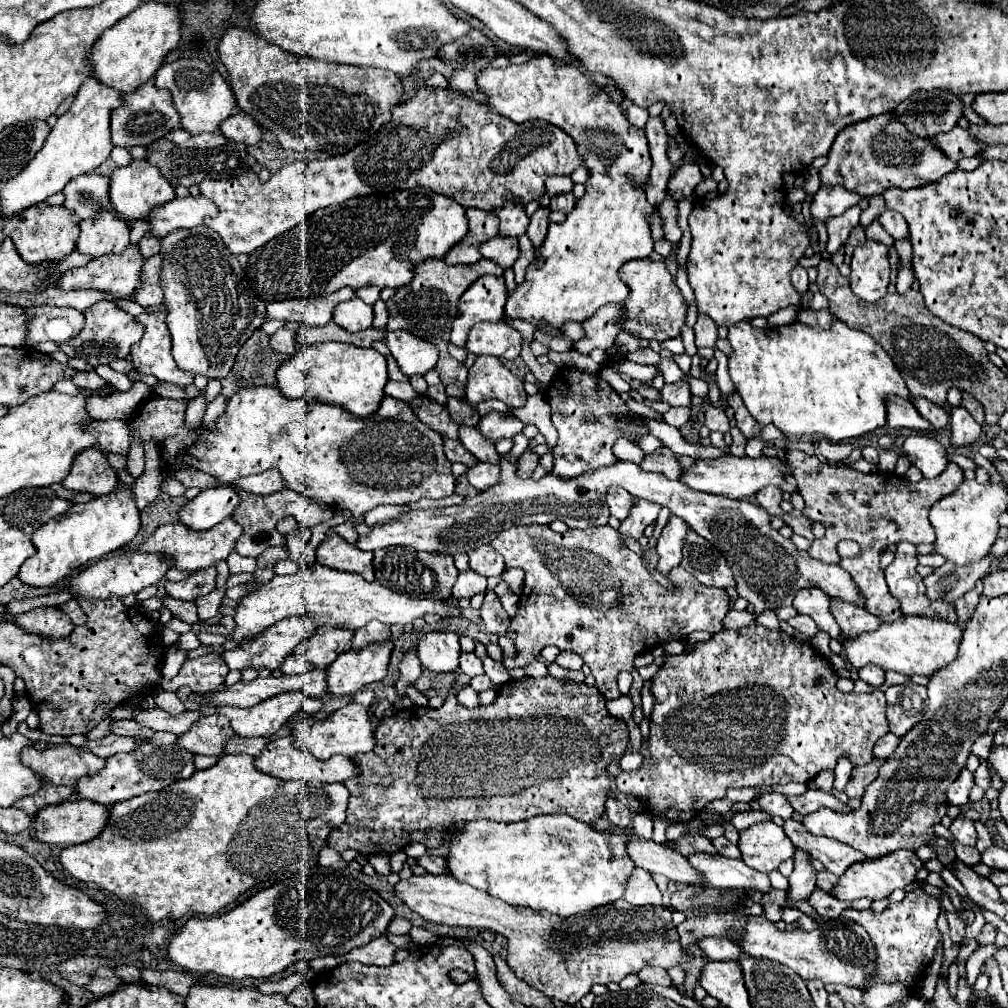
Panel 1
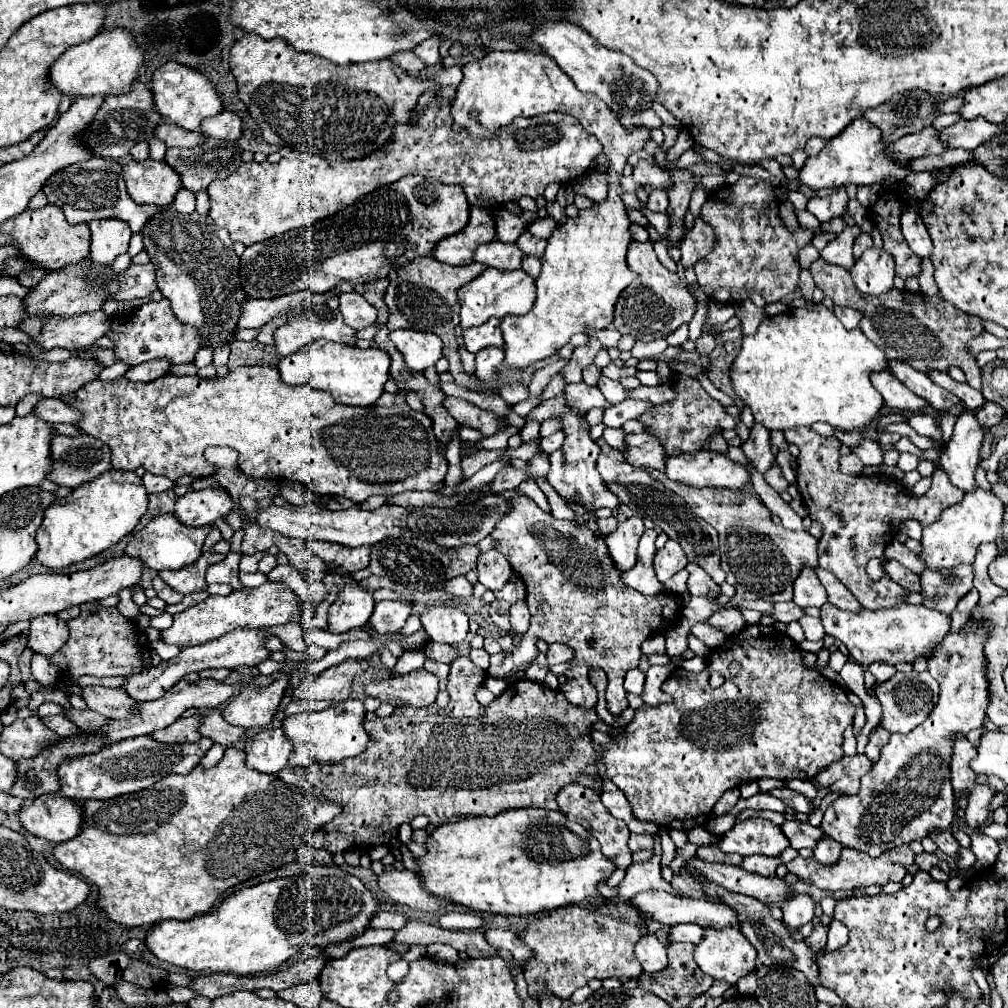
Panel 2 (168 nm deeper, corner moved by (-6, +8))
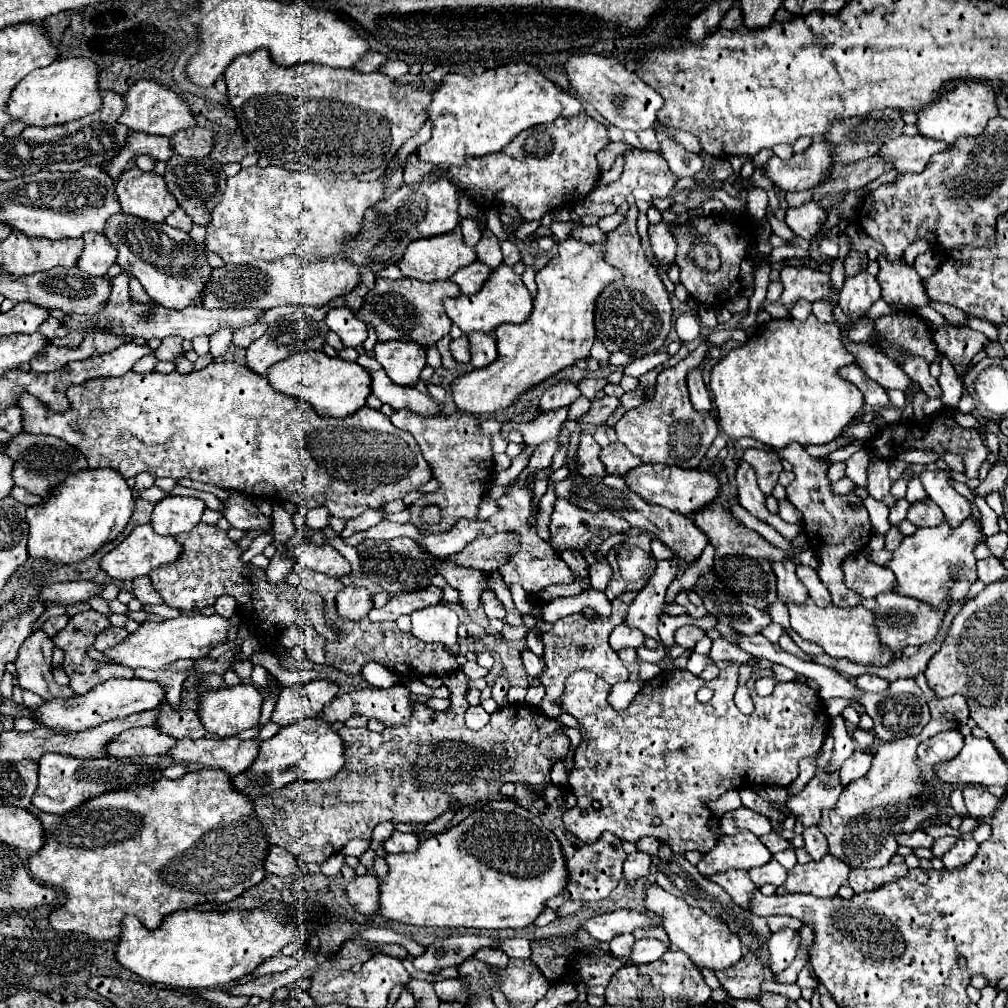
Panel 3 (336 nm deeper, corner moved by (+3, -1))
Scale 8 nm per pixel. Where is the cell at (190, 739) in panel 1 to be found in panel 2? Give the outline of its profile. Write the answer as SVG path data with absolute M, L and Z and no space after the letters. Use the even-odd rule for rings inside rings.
M195 713L189 719L181 717L175 723L171 723L169 727L155 731L153 737L157 741L163 741L163 743L195 743L201 737L201 733L199 733L201 719L203 719L201 713Z

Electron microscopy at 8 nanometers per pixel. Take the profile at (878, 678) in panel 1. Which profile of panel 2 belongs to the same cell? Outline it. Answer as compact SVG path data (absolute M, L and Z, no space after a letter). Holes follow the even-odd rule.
M873 663L873 665L869 665L869 671L875 675L875 679L881 679L881 683L883 683L883 681L891 679L897 669L887 663Z

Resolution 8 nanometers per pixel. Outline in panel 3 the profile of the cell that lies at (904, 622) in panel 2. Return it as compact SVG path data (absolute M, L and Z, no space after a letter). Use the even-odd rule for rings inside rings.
M812 598L806 600L806 604L786 604L790 614L790 628L804 640L816 642L824 648L826 654L832 658L848 658L858 664L874 664L874 666L886 666L892 660L892 654L888 650L882 650L876 628L874 628L874 614L862 606L856 608L840 608L836 604L830 606L816 606Z

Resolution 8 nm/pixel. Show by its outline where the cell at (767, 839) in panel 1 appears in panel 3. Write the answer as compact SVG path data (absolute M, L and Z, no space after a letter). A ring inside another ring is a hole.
M748 830L734 836L720 836L716 848L702 856L698 870L702 876L710 878L716 872L726 870L750 870L764 866L772 858L770 850Z

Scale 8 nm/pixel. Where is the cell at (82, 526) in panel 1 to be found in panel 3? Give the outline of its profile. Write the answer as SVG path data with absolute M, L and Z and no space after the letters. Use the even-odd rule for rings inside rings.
M84 468L84 472L76 472L58 484L58 488L52 488L42 504L28 508L28 552L30 556L62 564L84 560L112 542L128 524L132 512L134 494L116 470Z

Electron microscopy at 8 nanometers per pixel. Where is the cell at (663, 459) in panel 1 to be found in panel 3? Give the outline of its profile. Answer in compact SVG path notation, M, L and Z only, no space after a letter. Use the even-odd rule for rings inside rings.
M614 442L608 448L602 448L598 458L604 464L606 474L614 474L614 476L624 476L628 470L640 464L640 458L630 454L630 450L620 442Z

